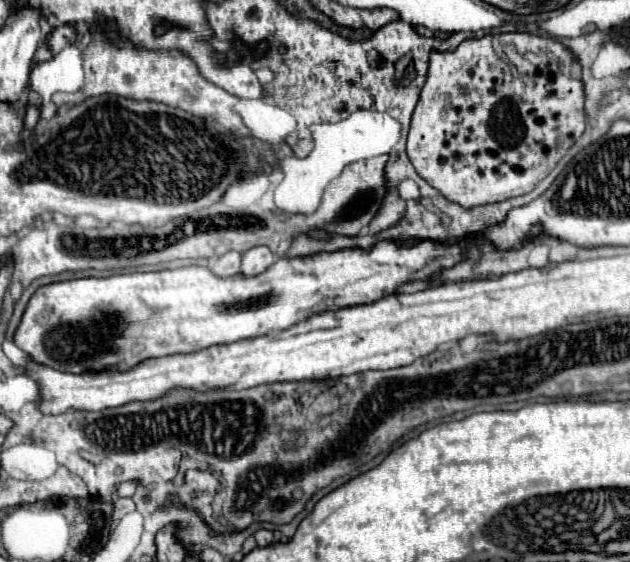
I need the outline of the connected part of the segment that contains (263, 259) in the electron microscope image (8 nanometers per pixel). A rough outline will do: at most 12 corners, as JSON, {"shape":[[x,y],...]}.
{"shape":[[267,247],[243,253],[241,273],[261,275],[277,257]]}

